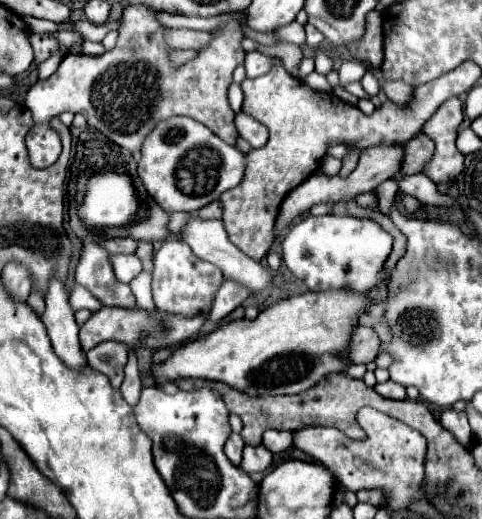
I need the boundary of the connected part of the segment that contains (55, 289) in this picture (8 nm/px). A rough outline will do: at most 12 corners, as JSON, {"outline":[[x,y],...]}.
{"outline":[[51,281],[41,321],[69,369],[87,365],[69,293]]}

